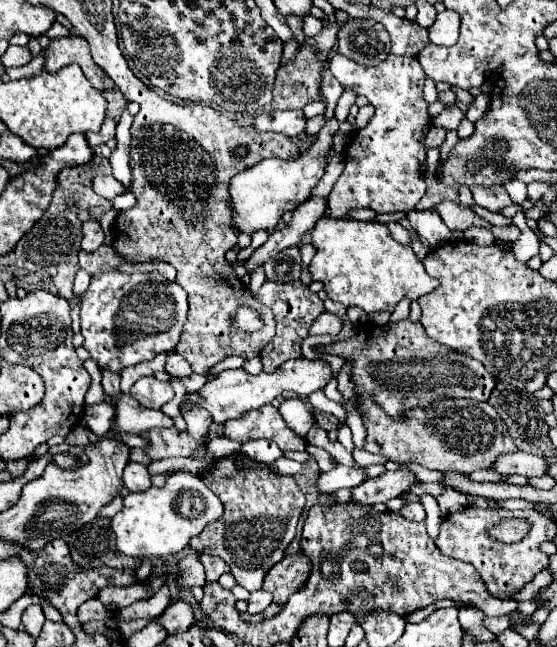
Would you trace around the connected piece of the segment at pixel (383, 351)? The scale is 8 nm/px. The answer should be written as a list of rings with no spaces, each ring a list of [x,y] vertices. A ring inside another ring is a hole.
[[[410,319],[396,321],[396,331],[390,323],[390,333],[384,337],[356,333],[346,341],[334,341],[324,345],[324,353],[348,353],[344,361],[352,365],[356,397],[372,393],[372,401],[378,403],[378,407],[392,419],[406,419],[410,409],[426,409],[440,399],[486,401],[496,385],[496,379],[482,367],[482,363],[434,343],[420,321]]]

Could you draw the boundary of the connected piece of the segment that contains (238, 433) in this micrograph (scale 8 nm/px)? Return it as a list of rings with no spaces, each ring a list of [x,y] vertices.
[[[262,405],[260,409],[242,415],[242,419],[232,419],[224,423],[224,435],[238,443],[250,439],[268,439],[278,443],[282,451],[304,451],[306,447],[306,441],[296,435],[284,423],[284,419],[280,419],[280,413],[274,405]]]

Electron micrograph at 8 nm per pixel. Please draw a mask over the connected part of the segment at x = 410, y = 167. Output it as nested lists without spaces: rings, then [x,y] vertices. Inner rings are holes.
[[[334,53],[330,71],[344,87],[366,95],[376,107],[370,123],[362,131],[356,131],[348,143],[346,167],[328,197],[330,217],[344,217],[348,207],[366,207],[376,213],[412,211],[426,193],[420,167],[426,161],[424,137],[432,117],[428,113],[430,105],[422,95],[424,79],[404,79],[404,69],[398,65],[396,55],[388,55],[388,59],[376,67],[364,67],[342,53]]]

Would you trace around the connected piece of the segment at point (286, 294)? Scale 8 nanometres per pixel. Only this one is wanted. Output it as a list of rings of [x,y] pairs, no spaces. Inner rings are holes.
[[[266,281],[258,291],[258,301],[262,305],[266,305],[274,313],[274,319],[276,319],[276,335],[260,353],[260,359],[264,363],[264,371],[272,373],[272,371],[278,369],[278,363],[302,357],[300,345],[302,345],[304,337],[310,335],[312,319],[324,313],[324,303],[316,293],[312,293],[300,281],[294,281],[294,283],[272,283],[272,281]]]

